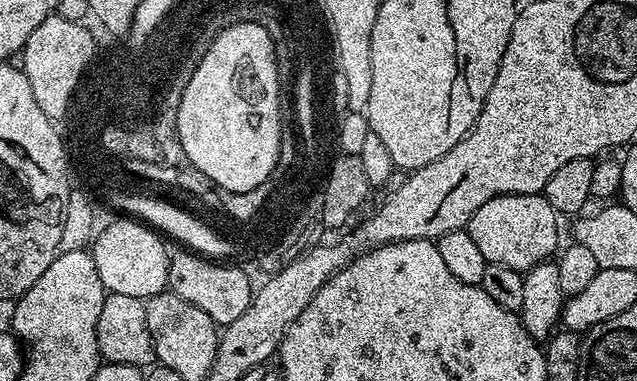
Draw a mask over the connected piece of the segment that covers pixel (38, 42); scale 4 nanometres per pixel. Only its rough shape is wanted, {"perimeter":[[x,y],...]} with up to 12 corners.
{"perimeter":[[47,17],[26,39],[34,100],[67,114],[96,53],[91,31]]}

